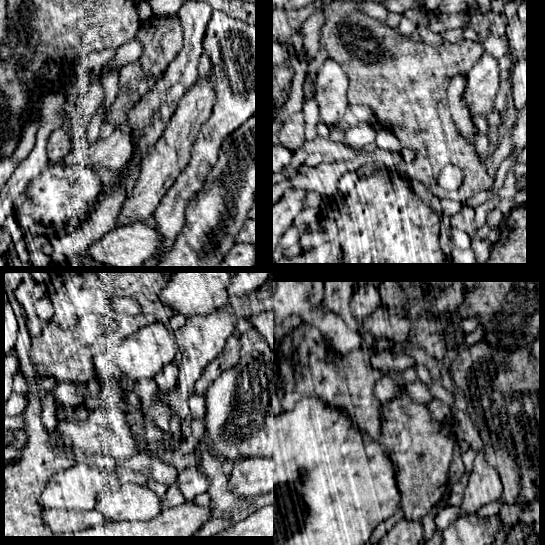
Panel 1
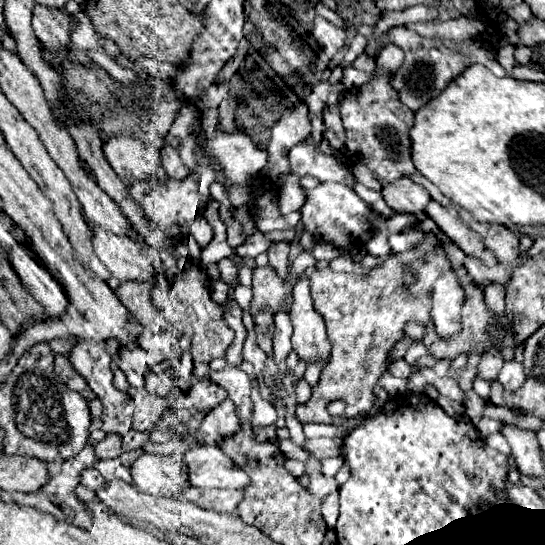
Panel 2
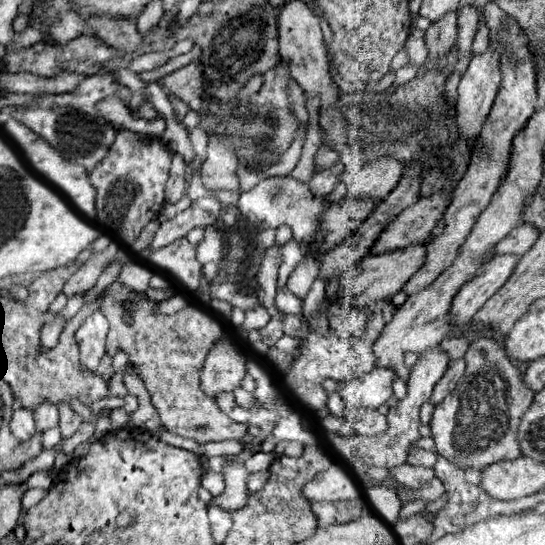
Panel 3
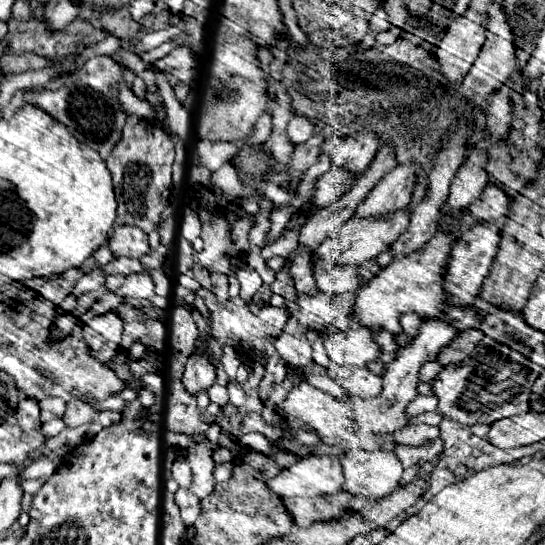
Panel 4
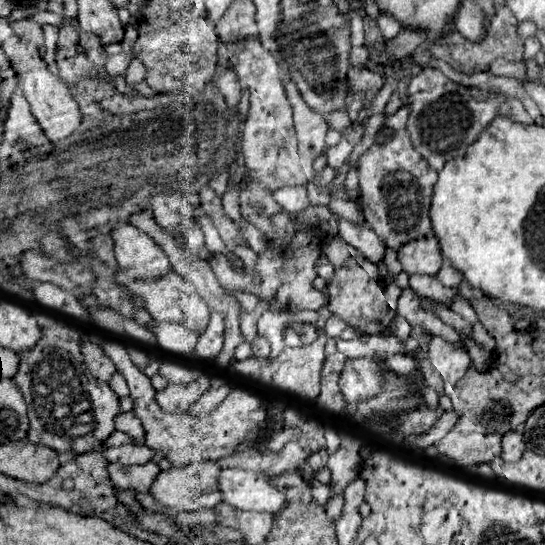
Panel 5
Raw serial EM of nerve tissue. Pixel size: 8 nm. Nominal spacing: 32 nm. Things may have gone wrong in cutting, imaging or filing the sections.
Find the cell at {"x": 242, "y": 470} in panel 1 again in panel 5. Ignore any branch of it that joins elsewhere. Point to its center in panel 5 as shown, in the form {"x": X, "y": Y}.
{"x": 21, "y": 460}

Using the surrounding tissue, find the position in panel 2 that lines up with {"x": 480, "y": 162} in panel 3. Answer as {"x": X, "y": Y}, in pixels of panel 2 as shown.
{"x": 35, "y": 148}

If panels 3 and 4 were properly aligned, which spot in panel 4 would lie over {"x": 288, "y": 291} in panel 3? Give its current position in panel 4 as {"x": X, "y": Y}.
{"x": 274, "y": 255}

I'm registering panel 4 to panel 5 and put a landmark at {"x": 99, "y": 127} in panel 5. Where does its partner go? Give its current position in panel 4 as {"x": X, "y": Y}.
{"x": 420, "y": 66}

